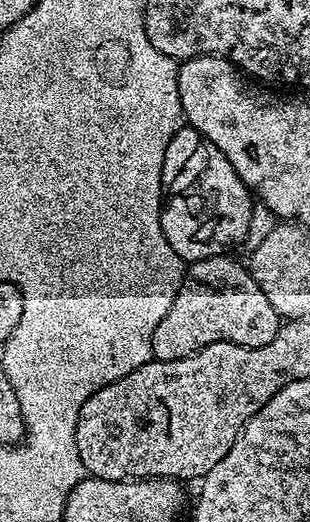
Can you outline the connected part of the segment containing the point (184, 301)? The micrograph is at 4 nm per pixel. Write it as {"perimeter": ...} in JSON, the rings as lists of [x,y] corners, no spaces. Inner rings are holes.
{"perimeter":[[[218,255],[202,261],[194,261],[186,269],[189,270],[186,271],[181,286],[179,284],[176,286],[173,302],[167,315],[159,319],[159,323],[153,329],[152,337],[149,338],[153,348],[152,360],[174,361],[190,357],[192,353],[197,353],[211,343],[235,343],[243,347],[263,347],[263,343],[271,343],[271,339],[275,339],[275,335],[283,324],[283,318],[275,311],[275,307],[271,307],[271,303],[267,303],[267,295],[259,291],[257,284],[242,266],[240,269],[231,258]]]}

